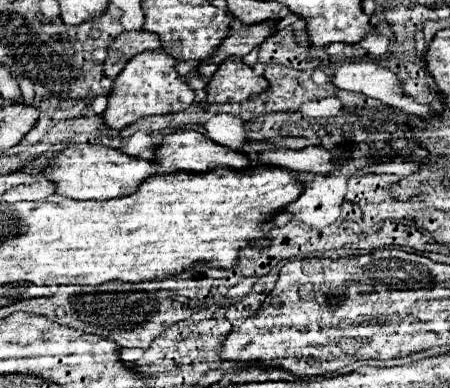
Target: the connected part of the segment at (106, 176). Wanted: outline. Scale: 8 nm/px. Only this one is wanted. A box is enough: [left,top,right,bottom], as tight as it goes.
[48,145,158,199]

